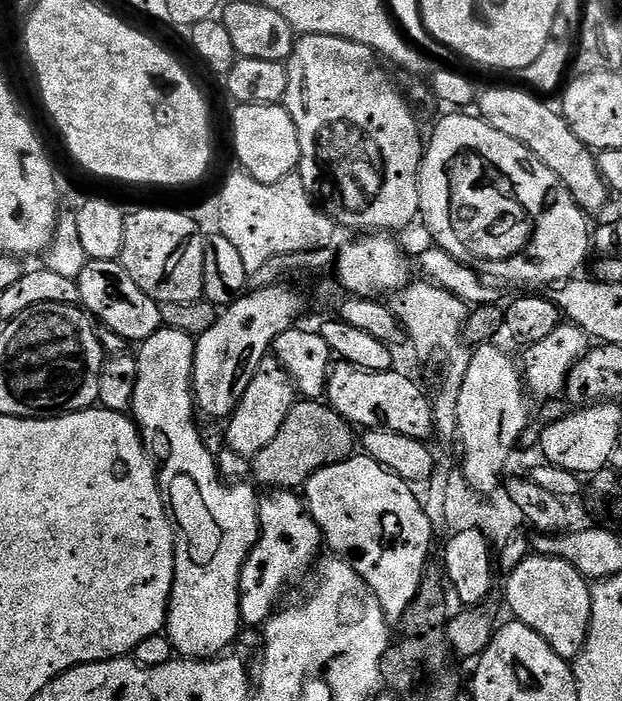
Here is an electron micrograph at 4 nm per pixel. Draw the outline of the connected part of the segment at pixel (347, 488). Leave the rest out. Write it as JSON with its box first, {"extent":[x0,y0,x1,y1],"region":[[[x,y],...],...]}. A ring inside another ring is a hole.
{"extent":[302,454,434,626],"region":[[[353,454],[349,456],[348,459],[338,462],[336,465],[328,465],[324,469],[318,470],[316,473],[312,474],[302,487],[302,499],[304,503],[307,504],[308,512],[314,518],[314,522],[318,522],[323,543],[327,545],[327,547],[329,544],[329,546],[336,551],[333,553],[335,553],[339,559],[347,560],[349,566],[363,578],[367,591],[376,599],[385,620],[392,626],[399,625],[401,621],[403,621],[408,607],[414,602],[424,582],[424,573],[429,571],[430,568],[430,564],[428,564],[428,555],[432,552],[432,540],[434,540],[433,528],[430,518],[427,517],[421,497],[416,497],[415,494],[412,493],[412,490],[414,490],[414,488],[411,483],[408,483],[407,480],[404,480],[390,469],[380,465],[374,458],[365,454]]]}

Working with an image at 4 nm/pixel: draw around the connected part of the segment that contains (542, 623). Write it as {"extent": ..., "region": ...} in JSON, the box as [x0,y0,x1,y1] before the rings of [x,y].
{"extent":[506,554,592,661],"region":[[[529,554],[516,569],[507,573],[506,579],[511,615],[530,626],[530,630],[542,634],[563,660],[575,661],[588,641],[592,621],[592,588],[585,576],[565,560]]]}

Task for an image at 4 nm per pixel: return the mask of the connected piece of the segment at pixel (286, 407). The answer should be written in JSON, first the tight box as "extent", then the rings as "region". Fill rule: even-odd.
{"extent":[225,355,297,459],"region":[[[275,355],[265,356],[264,361],[254,374],[250,386],[246,386],[246,394],[242,394],[242,402],[238,402],[238,406],[227,421],[227,424],[229,423],[225,442],[227,449],[246,459],[253,458],[262,448],[274,440],[287,415],[290,414],[290,410],[297,402],[296,385],[288,377],[287,370],[283,368]]]}

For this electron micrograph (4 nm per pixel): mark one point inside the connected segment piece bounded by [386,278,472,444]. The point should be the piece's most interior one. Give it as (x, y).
(436, 321)

